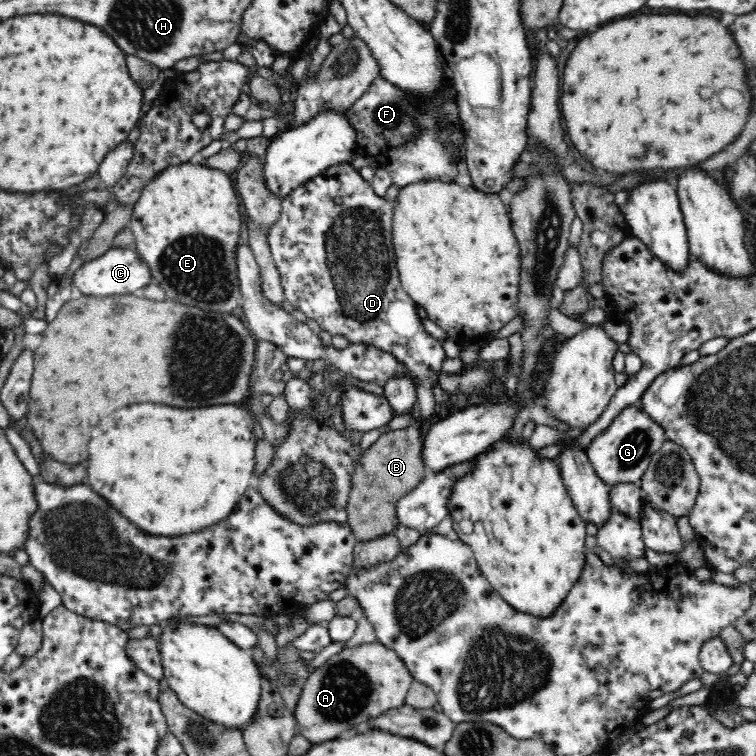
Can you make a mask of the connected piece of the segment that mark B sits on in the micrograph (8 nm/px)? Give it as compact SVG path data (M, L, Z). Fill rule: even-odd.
M408 426L402 430L382 433L375 443L362 452L355 463L351 478L351 492L347 502L347 524L358 541L390 534L399 527L396 502L402 496L409 494L428 473L420 459L422 447L419 428ZM370 504L376 504L371 514Z

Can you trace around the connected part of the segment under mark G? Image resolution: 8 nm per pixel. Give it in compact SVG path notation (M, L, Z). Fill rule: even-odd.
M639 401L624 408L621 414L614 418L613 424L605 432L600 432L600 435L588 444L585 451L597 475L610 486L619 484L618 482L640 481L652 455L660 450L666 439L662 427L644 414Z

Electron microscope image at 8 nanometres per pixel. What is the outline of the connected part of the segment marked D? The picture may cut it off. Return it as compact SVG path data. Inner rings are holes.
M350 163L339 164L284 196L280 218L267 232L267 241L282 277L285 299L308 318L314 318L330 334L341 334L350 342L373 344L404 364L417 389L415 415L420 423L424 423L434 420L434 408L438 404L433 389L447 357L440 340L422 327L417 304L400 286L392 244L392 206L393 203L376 195L372 185Z

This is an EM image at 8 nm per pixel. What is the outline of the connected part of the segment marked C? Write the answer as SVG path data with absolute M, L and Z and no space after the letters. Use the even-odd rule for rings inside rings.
M114 247L104 254L85 261L74 273L73 284L84 295L102 297L122 294L134 294L150 284L150 267L141 259L140 253L133 248Z

